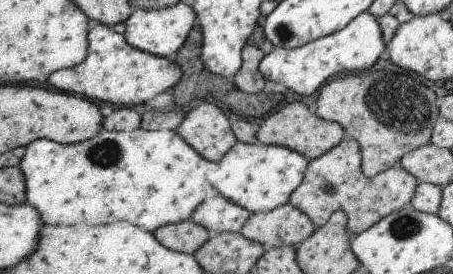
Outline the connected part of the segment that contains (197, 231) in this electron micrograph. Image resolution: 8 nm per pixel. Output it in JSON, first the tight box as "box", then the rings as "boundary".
{"box":[154,220,210,256],"boundary":[[[191,220],[162,226],[154,232],[156,242],[160,242],[164,248],[184,252],[190,256],[209,239],[210,235],[203,226]]]}

